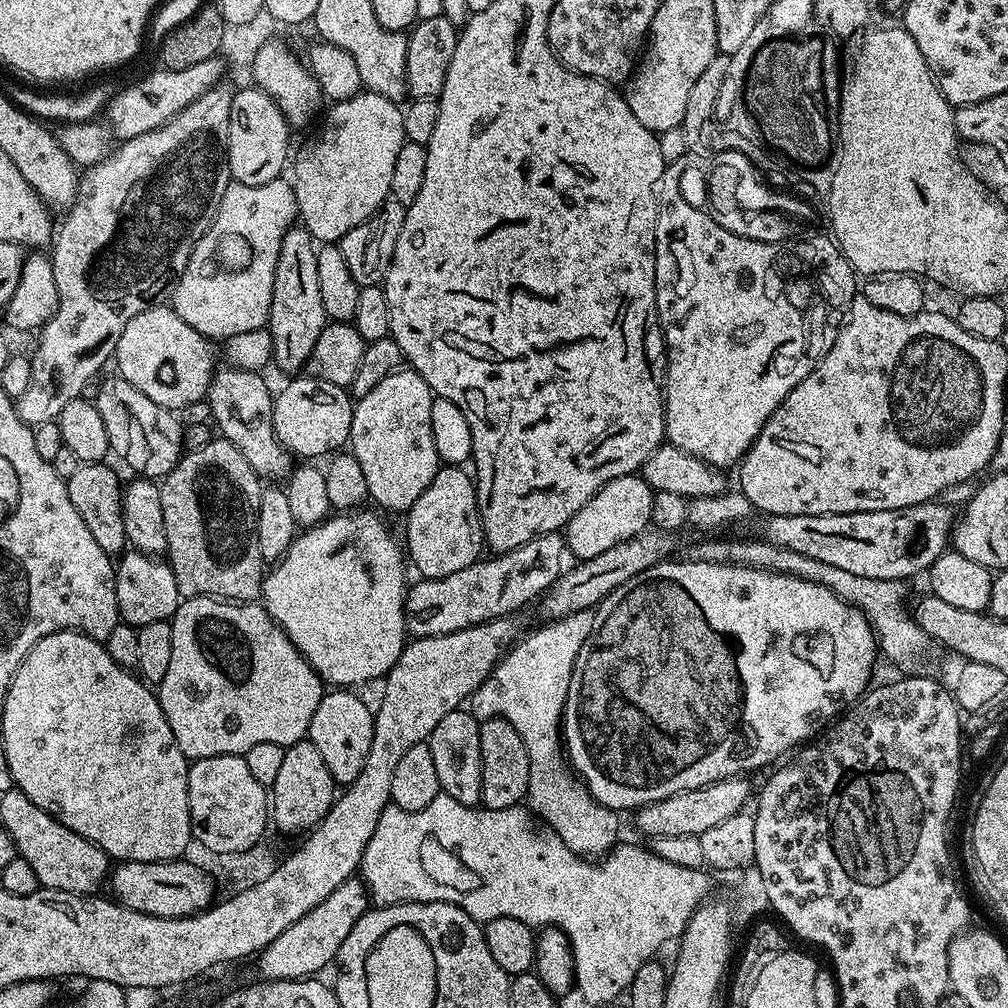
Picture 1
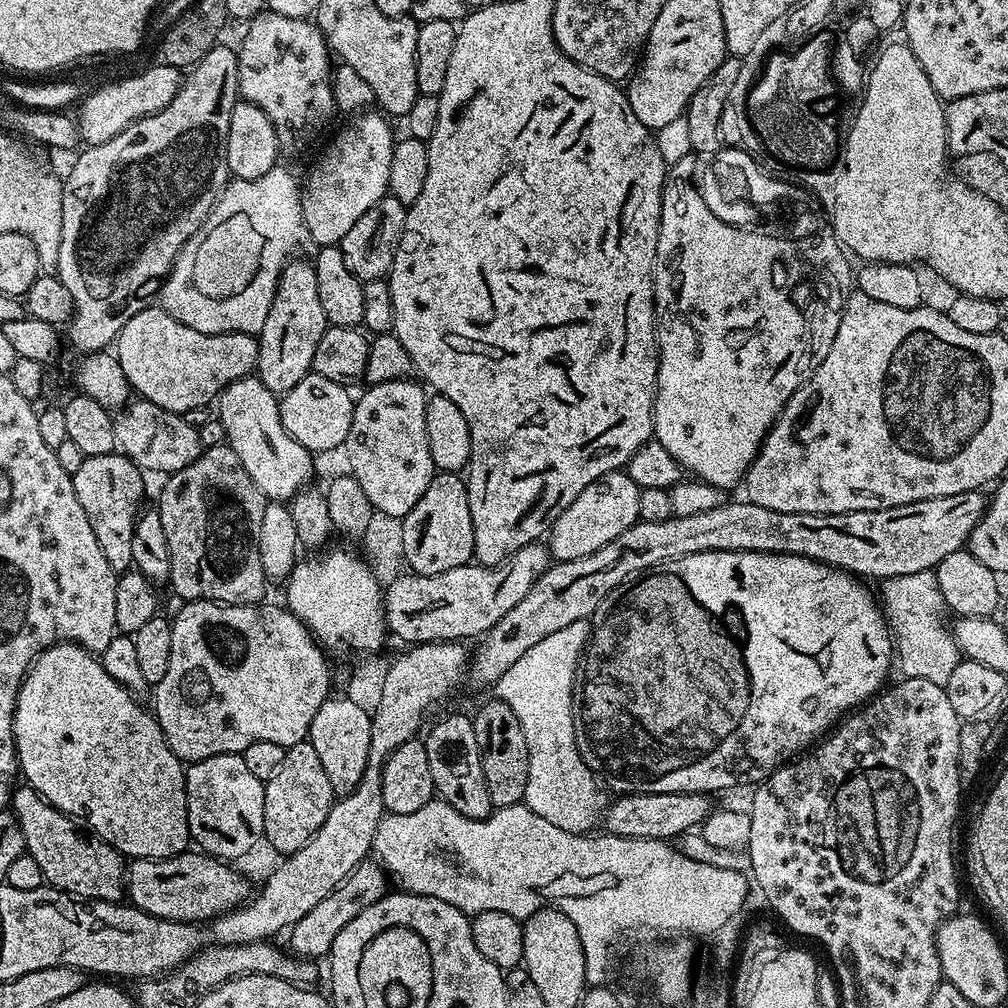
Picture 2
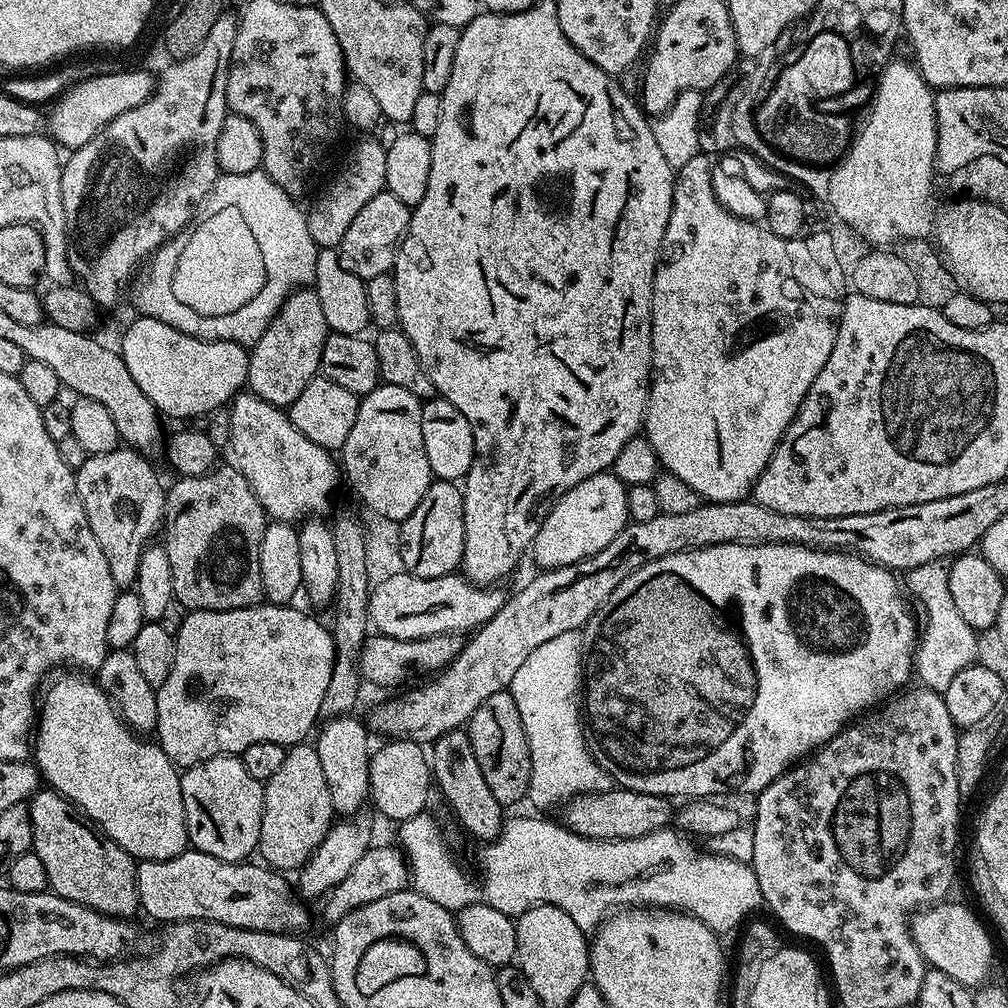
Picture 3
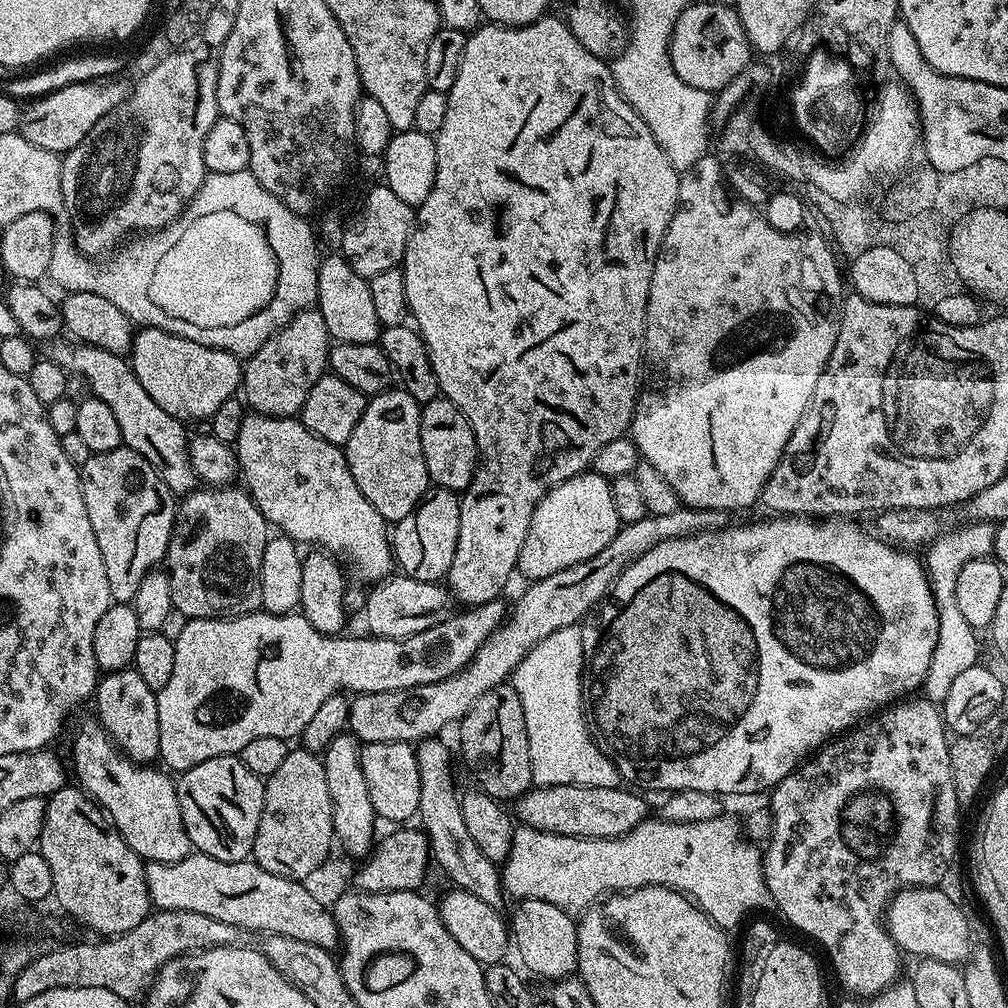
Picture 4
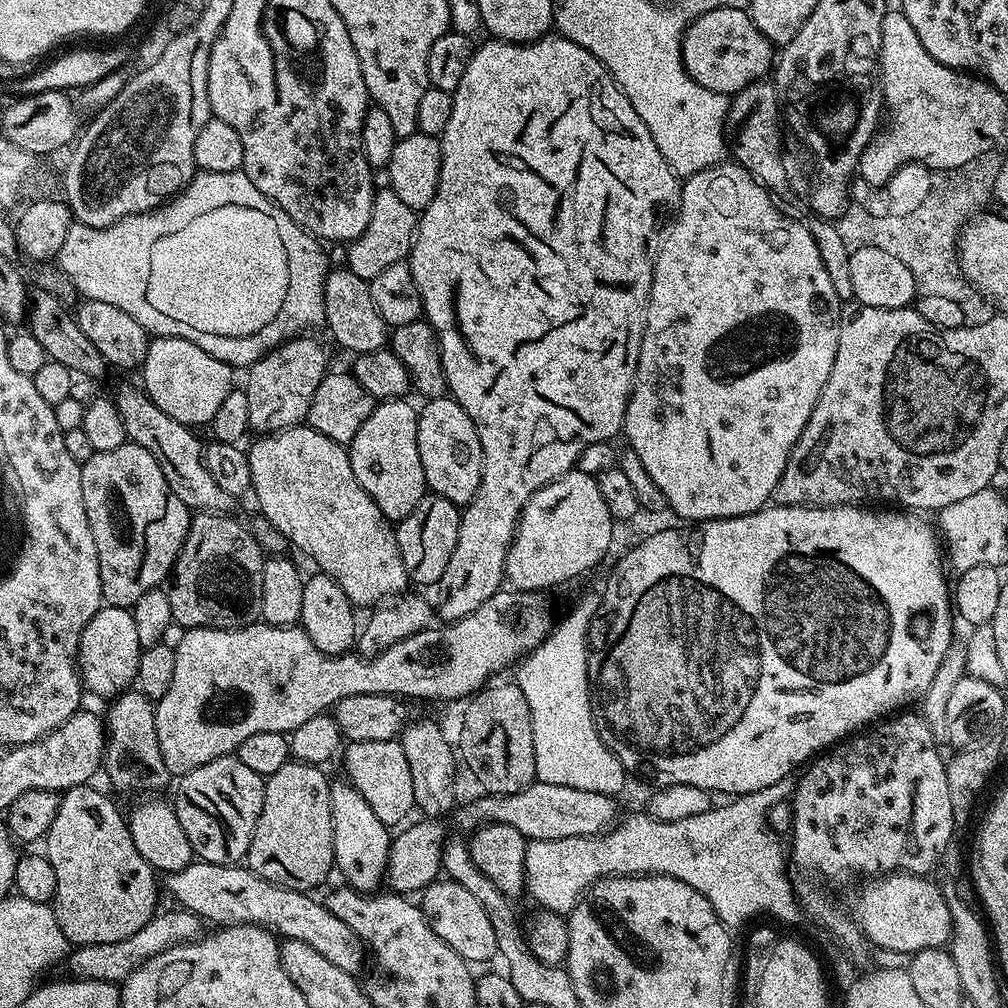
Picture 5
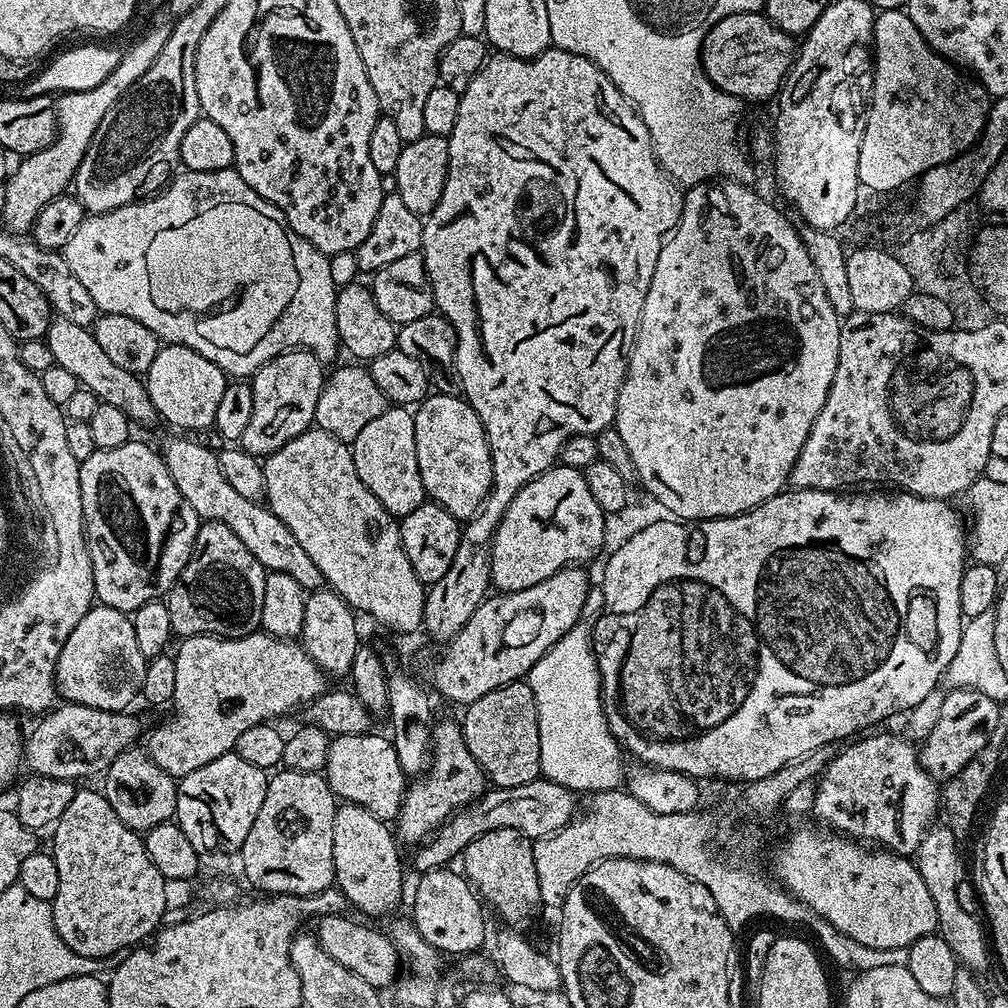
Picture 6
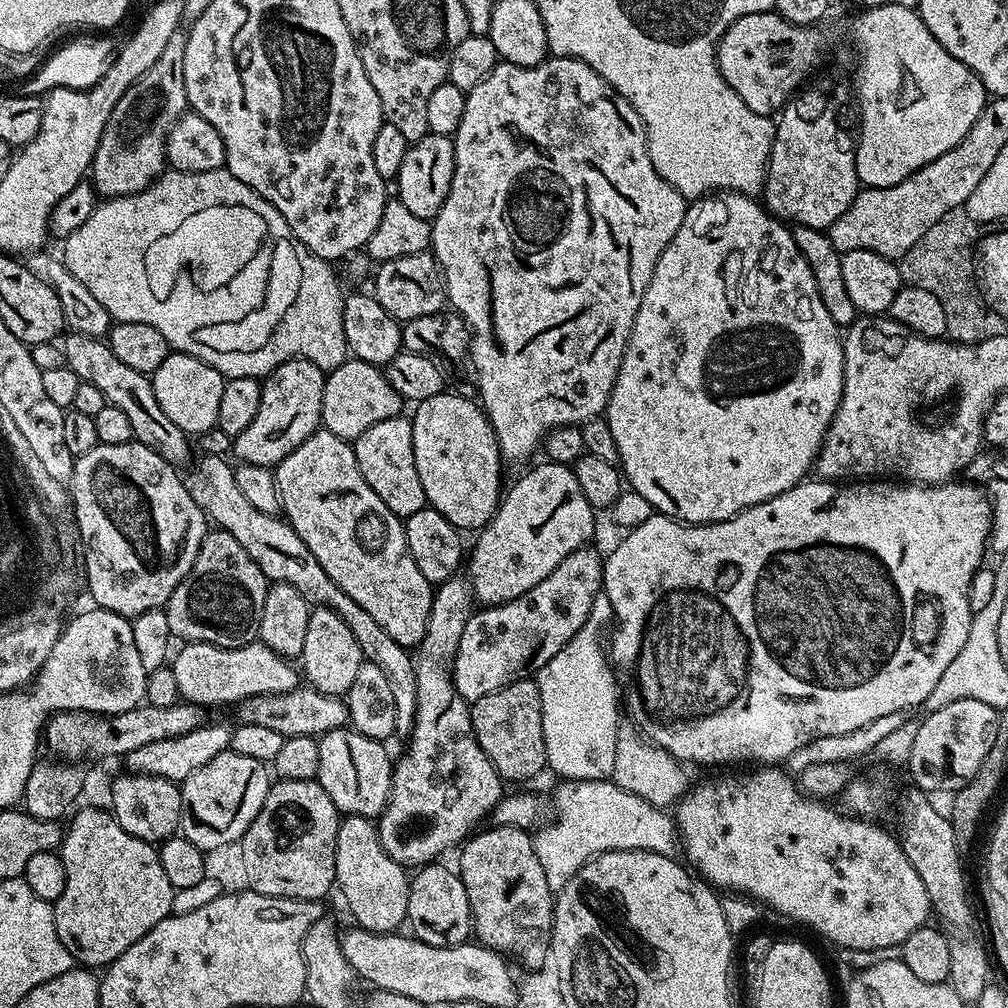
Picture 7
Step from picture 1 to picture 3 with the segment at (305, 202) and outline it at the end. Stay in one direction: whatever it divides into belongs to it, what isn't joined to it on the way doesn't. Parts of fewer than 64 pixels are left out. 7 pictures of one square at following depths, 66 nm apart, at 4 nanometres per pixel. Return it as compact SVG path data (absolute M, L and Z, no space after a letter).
M364 138L356 148L356 153L344 164L344 169L328 184L328 189L316 200L316 205L307 209L310 238L314 238L317 249L339 249L346 230L350 230L350 222L354 222L354 214L374 198L374 194L385 191L386 185L386 148L376 140Z

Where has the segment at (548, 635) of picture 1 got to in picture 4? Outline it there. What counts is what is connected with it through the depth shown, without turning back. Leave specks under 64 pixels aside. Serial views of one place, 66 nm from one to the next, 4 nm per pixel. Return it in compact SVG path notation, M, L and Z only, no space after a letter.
M571 624L562 630L554 630L554 634L535 644L510 677L518 698L522 698L522 710L526 714L533 785L542 788L567 784L621 787L619 770L596 745L589 721L584 721L585 676L582 631Z

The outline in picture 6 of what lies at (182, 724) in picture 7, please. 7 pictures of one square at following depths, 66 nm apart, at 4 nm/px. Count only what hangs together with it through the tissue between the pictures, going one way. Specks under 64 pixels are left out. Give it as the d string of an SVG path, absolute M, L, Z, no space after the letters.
M61 703L47 714L41 715L32 733L27 733L23 763L28 772L73 782L84 782L87 776L102 774L127 748L133 747L140 736L140 720L128 716L127 711L107 712L90 706Z

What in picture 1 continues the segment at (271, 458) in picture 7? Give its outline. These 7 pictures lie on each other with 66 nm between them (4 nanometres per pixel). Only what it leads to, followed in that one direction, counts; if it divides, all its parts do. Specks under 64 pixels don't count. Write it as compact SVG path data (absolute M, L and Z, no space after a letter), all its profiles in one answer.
M302 226L289 227L288 233L282 238L282 246L274 270L274 290L266 325L272 339L272 364L275 367L280 367L284 372L292 372L288 374L299 373L307 365L310 350L314 350L314 342L318 342L318 334L322 334L326 323L326 317L322 310L322 294L318 290L316 254L317 249L314 247L310 233Z

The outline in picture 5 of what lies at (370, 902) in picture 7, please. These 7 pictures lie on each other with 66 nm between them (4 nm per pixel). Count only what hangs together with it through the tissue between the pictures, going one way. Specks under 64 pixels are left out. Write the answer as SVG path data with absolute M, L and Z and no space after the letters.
M347 778L333 779L330 783L330 810L332 811L332 845L334 846L334 854L332 859L337 869L344 871L343 878L351 887L364 893L375 893L383 885L386 880L388 871L388 855L390 854L390 846L392 845L392 836L390 835L389 825L382 823L378 818L378 814L374 814L374 810L370 810L370 802L366 802L366 798L362 798L362 794L358 794L358 790L354 790L354 786Z

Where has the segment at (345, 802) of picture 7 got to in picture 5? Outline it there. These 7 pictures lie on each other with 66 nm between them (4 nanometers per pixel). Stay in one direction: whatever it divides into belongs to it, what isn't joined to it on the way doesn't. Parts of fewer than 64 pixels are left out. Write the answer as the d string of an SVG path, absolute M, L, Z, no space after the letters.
M399 739L351 742L343 749L342 760L343 756L343 775L354 786L354 790L358 790L358 794L362 794L362 798L370 802L370 810L374 810L374 814L378 814L384 824L403 825L409 819L408 811L413 811L416 799L414 778L410 778L410 766L406 762L406 753L402 750Z

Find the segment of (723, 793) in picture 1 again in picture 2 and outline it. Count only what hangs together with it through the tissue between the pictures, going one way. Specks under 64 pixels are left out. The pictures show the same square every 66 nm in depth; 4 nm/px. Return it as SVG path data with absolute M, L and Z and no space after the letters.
M633 792L617 795L615 799L609 803L608 811L604 813L602 828L607 835L622 838L633 836L639 840L671 841L673 838L680 838L685 833L699 829L704 820L714 811L714 805L708 801L711 799L703 792Z

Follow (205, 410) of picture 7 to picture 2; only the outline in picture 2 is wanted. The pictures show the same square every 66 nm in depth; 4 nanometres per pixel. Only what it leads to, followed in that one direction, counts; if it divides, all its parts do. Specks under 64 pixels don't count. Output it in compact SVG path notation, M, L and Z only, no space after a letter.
M141 307L140 312L134 314L130 318L130 322L126 322L126 326L122 326L120 335L114 341L114 354L120 359L122 374L126 374L133 393L154 402L168 412L182 414L186 410L194 410L194 406L211 405L226 386L255 373L258 346L260 345L260 341L255 335L244 332L202 334L198 330L186 326L161 307L148 307Z

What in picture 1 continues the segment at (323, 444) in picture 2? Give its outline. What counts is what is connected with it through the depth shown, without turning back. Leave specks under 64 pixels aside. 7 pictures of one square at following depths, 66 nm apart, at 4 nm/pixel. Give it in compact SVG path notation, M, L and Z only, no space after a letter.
M307 374L289 380L292 381L281 392L275 393L272 402L272 429L280 445L296 458L327 457L343 449L350 438L354 407L349 389Z

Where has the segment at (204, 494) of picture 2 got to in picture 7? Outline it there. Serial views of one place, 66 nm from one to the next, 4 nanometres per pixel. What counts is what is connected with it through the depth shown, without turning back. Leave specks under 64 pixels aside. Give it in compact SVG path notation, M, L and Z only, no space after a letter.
M209 530L202 538L198 558L186 578L174 590L164 608L173 637L180 642L213 644L219 648L241 648L257 643L262 622L262 606L270 581L238 546L238 538L223 530Z

